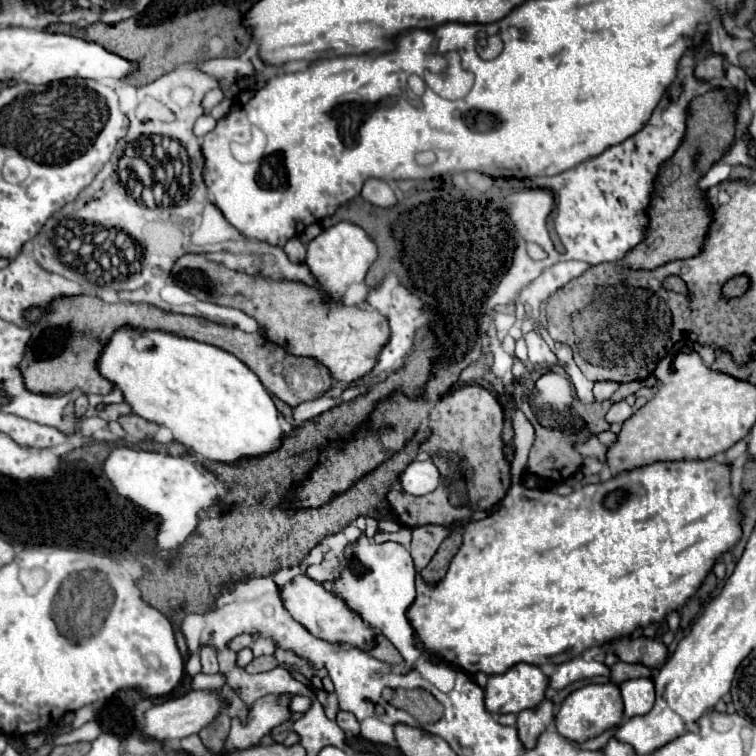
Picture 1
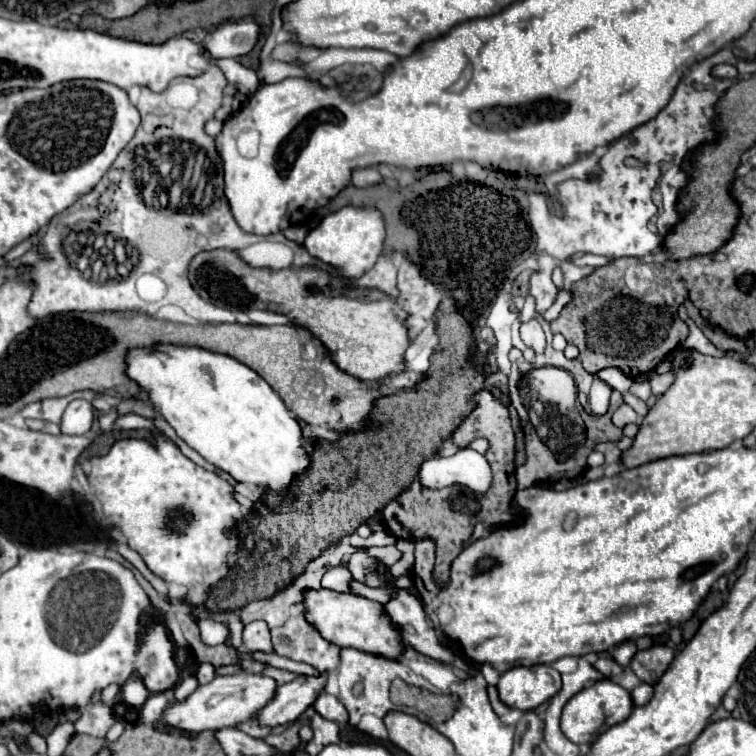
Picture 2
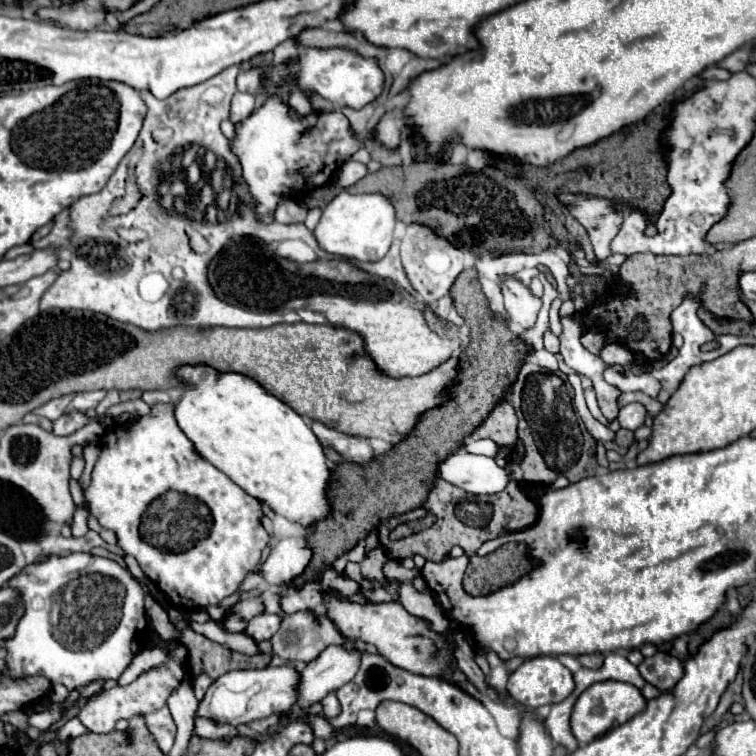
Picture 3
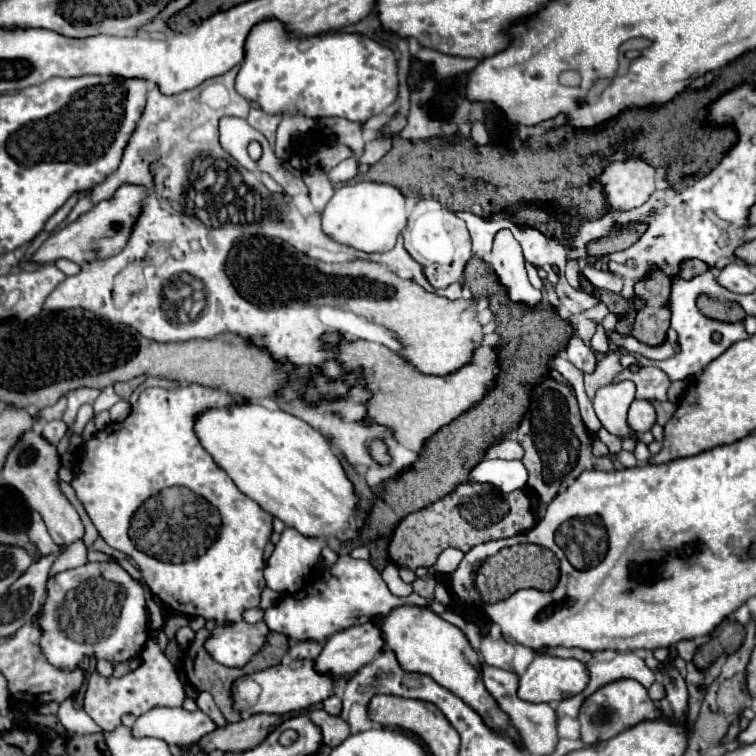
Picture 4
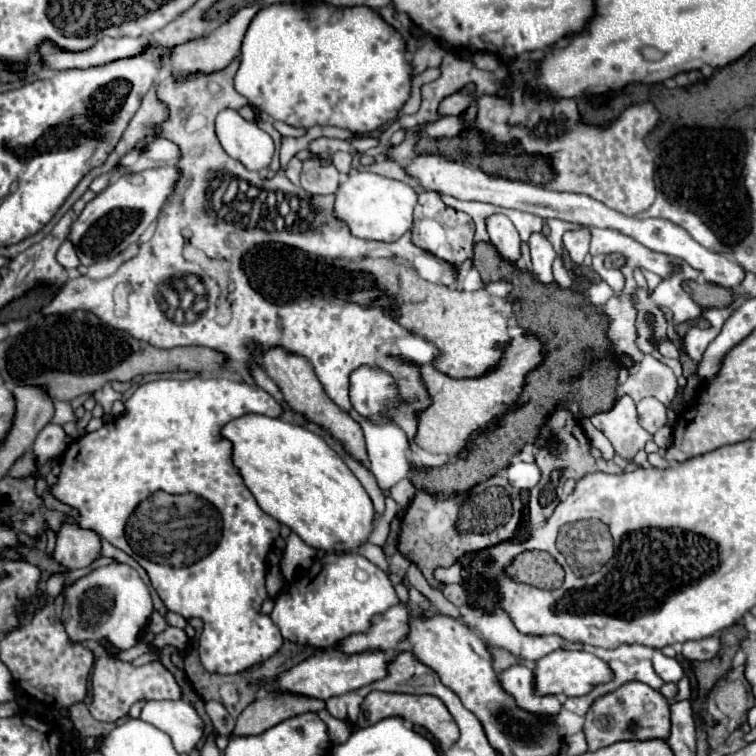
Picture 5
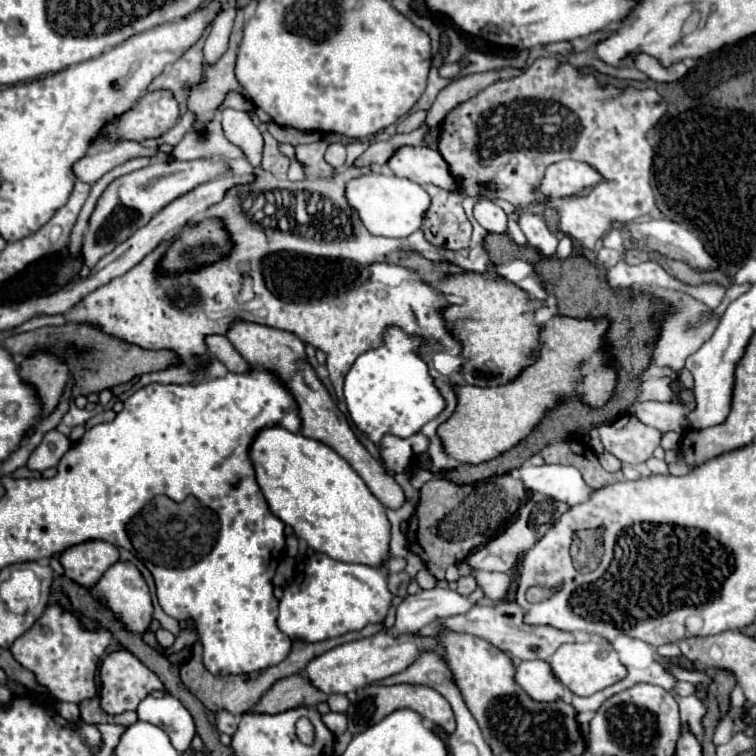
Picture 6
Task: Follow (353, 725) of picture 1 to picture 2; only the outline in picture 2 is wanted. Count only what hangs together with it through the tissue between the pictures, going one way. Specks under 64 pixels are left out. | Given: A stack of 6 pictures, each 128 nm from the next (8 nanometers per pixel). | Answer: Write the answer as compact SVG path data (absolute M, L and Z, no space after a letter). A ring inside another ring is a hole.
M322 692L322 694L318 696L316 704L314 704L314 710L316 710L320 716L324 716L326 720L334 720L334 722L338 722L338 724L348 724L348 712L346 712L344 704L342 704L336 696L332 696L332 694Z

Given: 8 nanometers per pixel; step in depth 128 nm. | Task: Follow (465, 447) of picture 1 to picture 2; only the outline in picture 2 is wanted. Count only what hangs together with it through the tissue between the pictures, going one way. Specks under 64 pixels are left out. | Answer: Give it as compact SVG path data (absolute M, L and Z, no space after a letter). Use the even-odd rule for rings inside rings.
M482 390L474 396L478 402L476 410L458 426L452 434L452 442L464 448L474 438L486 438L490 442L490 450L486 454L492 470L494 470L494 484L486 494L472 494L468 488L462 486L448 486L436 492L410 492L394 498L384 510L382 520L384 526L394 538L400 540L424 540L430 538L436 544L436 578L440 578L442 586L448 582L450 562L460 554L462 542L466 542L474 526L478 522L486 522L490 526L510 524L516 520L518 510L512 508L512 498L516 494L516 476L514 476L514 432L510 426L510 414L504 404L500 404L488 390Z

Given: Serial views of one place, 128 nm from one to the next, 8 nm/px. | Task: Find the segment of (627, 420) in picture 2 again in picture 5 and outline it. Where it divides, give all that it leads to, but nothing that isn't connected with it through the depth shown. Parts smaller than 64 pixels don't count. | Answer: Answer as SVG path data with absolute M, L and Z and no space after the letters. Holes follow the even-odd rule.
M644 398L636 404L636 408L638 408L640 426L650 434L658 432L662 426L668 424L668 408L660 404L656 398Z

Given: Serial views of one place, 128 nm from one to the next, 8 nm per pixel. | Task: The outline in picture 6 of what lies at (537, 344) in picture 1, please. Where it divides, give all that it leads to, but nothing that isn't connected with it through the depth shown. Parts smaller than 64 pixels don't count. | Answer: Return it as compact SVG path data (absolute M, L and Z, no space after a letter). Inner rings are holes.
M480 200L474 206L474 218L488 232L506 232L506 212L492 200Z

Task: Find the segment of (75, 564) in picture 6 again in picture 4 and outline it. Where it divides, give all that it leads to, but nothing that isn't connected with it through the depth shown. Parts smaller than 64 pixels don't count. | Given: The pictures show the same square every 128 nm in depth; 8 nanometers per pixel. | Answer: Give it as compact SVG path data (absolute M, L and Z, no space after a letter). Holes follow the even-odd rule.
M38 430L26 432L16 448L12 448L12 452L8 454L8 460L4 464L2 470L2 478L14 486L24 498L26 502L42 516L42 520L46 522L46 528L52 536L52 540L58 546L70 546L72 542L78 542L84 538L84 526L80 522L78 512L74 510L74 506L66 500L66 496L60 492L58 488L58 468L60 468L60 460L56 454L56 448L52 444L48 444Z

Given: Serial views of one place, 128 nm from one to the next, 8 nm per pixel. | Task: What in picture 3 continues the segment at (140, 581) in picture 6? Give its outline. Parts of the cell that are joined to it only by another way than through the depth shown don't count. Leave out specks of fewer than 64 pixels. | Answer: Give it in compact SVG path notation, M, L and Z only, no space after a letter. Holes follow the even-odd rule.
M92 554L50 556L44 564L28 564L8 584L18 588L26 602L26 616L20 620L16 634L4 642L10 676L22 678L28 674L42 674L54 684L64 684L68 690L74 690L98 678L120 678L136 656L146 622L144 592L120 564Z

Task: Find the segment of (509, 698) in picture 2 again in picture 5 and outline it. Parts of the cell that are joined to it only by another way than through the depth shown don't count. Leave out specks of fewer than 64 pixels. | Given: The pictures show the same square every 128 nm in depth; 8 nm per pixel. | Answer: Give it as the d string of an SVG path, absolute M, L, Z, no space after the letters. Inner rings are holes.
M554 650L540 658L536 664L536 692L538 694L566 694L566 696L586 696L598 684L610 682L614 678L608 662L600 660L592 652L584 650Z

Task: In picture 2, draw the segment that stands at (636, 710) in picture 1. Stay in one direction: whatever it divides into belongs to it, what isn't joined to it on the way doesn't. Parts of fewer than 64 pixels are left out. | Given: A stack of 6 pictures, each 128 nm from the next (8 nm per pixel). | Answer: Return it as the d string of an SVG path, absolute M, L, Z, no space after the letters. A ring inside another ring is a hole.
M640 684L632 690L632 698L634 698L634 704L636 706L644 706L650 698L652 698L652 686L650 684Z

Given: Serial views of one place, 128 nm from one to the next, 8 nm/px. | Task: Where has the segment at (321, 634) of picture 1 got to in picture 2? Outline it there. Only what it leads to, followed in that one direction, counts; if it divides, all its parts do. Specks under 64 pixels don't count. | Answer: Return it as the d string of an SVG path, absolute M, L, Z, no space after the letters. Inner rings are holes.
M326 588L320 590L308 590L306 594L306 618L310 624L318 628L322 638L326 638L332 644L338 644L342 648L350 646L362 652L370 652L376 656L384 656L390 660L396 660L404 652L404 642L400 636L400 630L394 626L390 616L384 612L380 602L368 600L364 596L356 594L342 594L332 592Z

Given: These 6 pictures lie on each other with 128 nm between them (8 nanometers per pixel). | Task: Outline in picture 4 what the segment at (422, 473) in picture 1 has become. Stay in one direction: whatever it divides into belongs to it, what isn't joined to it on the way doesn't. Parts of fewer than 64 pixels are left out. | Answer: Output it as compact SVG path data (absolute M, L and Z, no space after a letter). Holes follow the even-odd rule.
M482 460L472 468L468 482L488 482L498 486L502 492L522 490L528 484L528 470L520 460Z

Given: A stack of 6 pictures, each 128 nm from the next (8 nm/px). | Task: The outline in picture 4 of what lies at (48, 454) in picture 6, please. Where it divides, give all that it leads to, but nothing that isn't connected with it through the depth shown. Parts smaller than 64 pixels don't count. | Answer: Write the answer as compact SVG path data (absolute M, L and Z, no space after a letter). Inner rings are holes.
M52 420L52 422L46 422L44 428L42 428L42 436L50 442L50 444L58 444L62 440L62 436L66 434L68 426L62 422L62 420Z

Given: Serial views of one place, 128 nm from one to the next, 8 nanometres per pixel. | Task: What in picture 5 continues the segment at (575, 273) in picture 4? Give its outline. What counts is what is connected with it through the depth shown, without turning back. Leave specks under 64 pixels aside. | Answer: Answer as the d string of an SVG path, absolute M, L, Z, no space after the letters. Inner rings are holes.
M586 226L568 230L562 240L564 240L564 248L566 248L568 256L572 258L572 262L582 264L584 256L588 254L588 248L590 248L590 230Z

